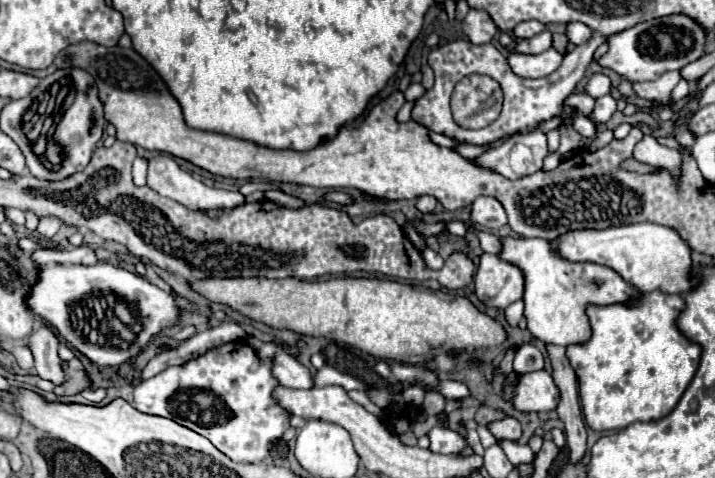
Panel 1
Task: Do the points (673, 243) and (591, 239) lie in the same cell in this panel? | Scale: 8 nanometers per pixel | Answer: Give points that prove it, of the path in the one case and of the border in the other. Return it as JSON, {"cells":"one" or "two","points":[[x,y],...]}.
{"cells":"one","points":[[632,249]]}

